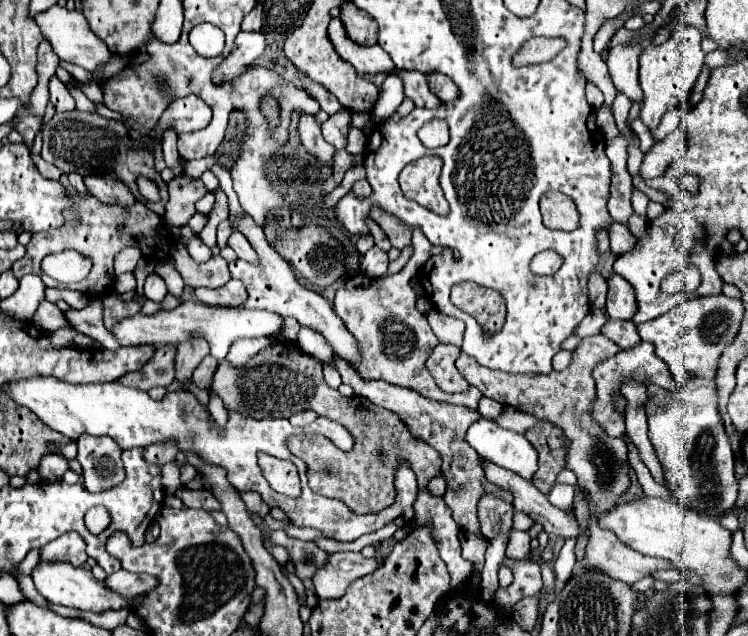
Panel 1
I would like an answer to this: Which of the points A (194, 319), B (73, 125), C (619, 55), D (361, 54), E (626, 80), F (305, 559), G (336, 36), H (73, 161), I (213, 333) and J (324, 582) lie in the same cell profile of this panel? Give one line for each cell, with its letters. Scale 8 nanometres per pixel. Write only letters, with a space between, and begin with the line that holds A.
A I
B H
C E
D G
F
J

